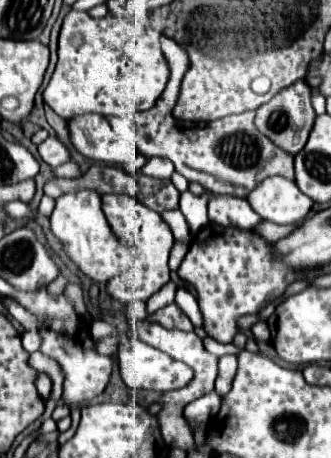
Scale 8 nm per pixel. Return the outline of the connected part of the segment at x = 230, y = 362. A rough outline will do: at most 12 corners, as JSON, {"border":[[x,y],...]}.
{"border":[[236,355],[220,357],[216,391],[224,395],[236,375]]}

